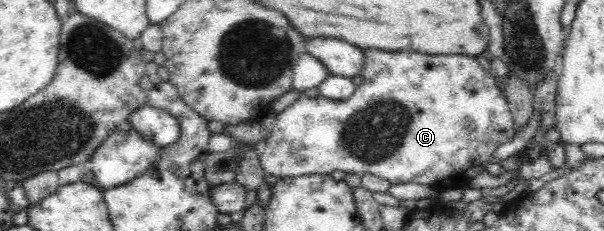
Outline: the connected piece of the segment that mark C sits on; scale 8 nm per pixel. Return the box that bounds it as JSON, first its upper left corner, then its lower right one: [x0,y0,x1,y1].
[259,49,516,193]

